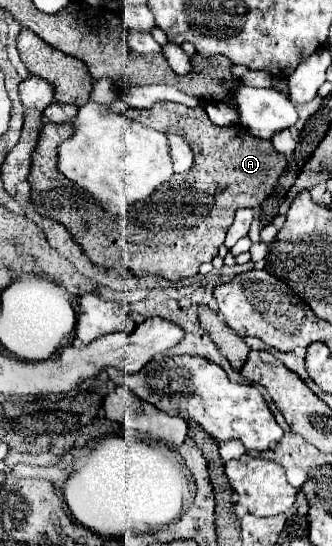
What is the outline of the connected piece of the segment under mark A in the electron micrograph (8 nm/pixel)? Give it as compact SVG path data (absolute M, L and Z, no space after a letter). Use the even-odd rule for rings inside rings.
M158 102L156 106L148 110L138 110L138 108L128 108L124 112L126 118L146 124L164 134L178 134L182 136L188 146L192 148L194 163L186 174L174 174L170 182L164 182L160 186L160 196L162 202L136 202L130 210L128 216L112 216L108 214L100 204L94 204L90 194L76 186L74 182L68 182L58 170L58 146L68 140L74 134L74 124L44 124L40 132L40 140L36 146L36 152L32 154L32 168L28 174L28 182L32 186L32 202L38 214L58 220L60 224L66 226L66 230L74 236L74 240L86 250L88 258L104 268L114 268L114 270L130 270L136 276L146 276L146 274L158 274L168 280L176 280L178 276L194 276L198 274L198 266L202 262L210 262L216 254L218 248L222 246L226 232L232 224L232 216L238 208L254 208L260 206L266 196L274 190L278 176L286 168L286 158L278 152L272 150L268 140L262 140L250 134L241 125L230 126L230 128L220 128L210 122L206 116L204 108L186 108L182 104L174 102Z

